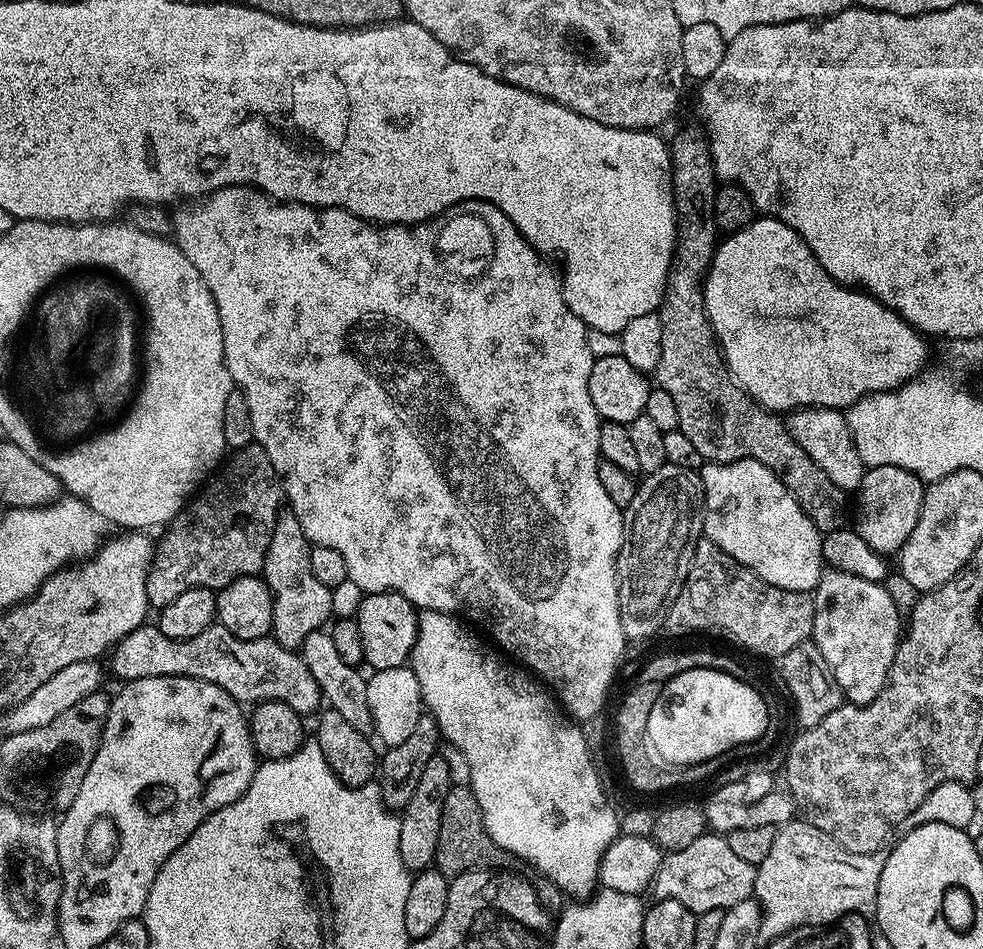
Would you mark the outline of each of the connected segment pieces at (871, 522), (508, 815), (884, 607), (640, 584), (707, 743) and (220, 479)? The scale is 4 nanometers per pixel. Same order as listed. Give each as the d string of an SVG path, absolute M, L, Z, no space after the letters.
M898 466L868 468L854 496L854 527L858 535L866 538L874 550L885 554L899 553L906 538L914 534L914 526L918 526L925 487L925 481L918 479L910 470L902 470Z
M421 611L416 617L416 631L418 633L412 654L410 657L410 667L412 673L418 678L420 693L424 699L423 707L433 716L440 727L441 737L445 741L449 740L451 747L455 751L462 753L468 767L468 784L472 793L478 798L478 806L482 810L482 818L486 830L494 842L498 842L505 848L511 856L515 856L517 861L533 864L540 872L545 872L558 887L564 892L569 892L569 897L576 898L581 892L581 897L587 898L593 895L600 879L600 859L603 858L606 850L614 843L620 831L618 812L610 803L607 793L600 782L599 770L590 765L588 760L591 758L591 750L588 749L587 738L583 731L571 719L563 720L560 717L561 709L548 708L546 699L540 699L542 694L539 683L532 684L533 677L527 671L520 670L516 676L517 665L507 664L504 660L499 660L497 649L488 646L484 652L484 644L476 636L468 636L469 625L461 617L450 612L428 612Z
M825 571L814 589L811 643L822 650L849 704L869 704L888 685L888 675L902 639L901 609L894 606L883 583L866 582L854 574Z
M666 463L643 479L634 502L623 509L624 537L616 559L618 606L628 642L648 640L665 627L668 611L688 577L696 543L704 536L704 484L697 469Z
M695 668L694 670L686 670L686 674L678 674L678 678L667 680L662 685L658 694L658 702L654 702L654 710L650 710L649 734L652 740L656 741L656 747L663 753L663 757L667 765L685 766L690 764L705 763L707 759L712 759L716 755L721 755L723 752L730 751L742 743L750 743L759 741L764 735L763 732L768 728L768 704L760 697L758 689L754 688L751 683L734 678L725 672L719 672L713 668Z
M250 443L244 448L235 449L223 461L219 472L207 481L203 491L189 499L180 513L167 525L168 533L158 540L152 569L148 572L146 582L148 603L153 609L165 608L167 604L174 602L174 598L178 598L178 594L182 594L182 590L219 590L225 588L232 580L243 576L260 576L264 571L270 534L274 534L274 522L282 511L282 481L270 462L270 454L266 454L261 444Z

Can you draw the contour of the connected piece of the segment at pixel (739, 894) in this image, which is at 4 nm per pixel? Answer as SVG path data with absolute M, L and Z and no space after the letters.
M720 834L699 836L690 846L669 852L661 859L650 892L656 900L677 900L697 914L706 910L727 910L749 899L756 886L756 865L738 858Z

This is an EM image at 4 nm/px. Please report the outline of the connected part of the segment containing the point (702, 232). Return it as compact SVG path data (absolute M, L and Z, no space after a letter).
M703 127L684 128L673 140L670 140L670 151L672 153L672 196L676 199L676 219L678 221L678 241L676 243L676 254L672 260L672 270L668 274L666 287L664 289L664 303L658 309L658 315L662 322L662 359L658 361L654 373L655 383L670 398L674 398L674 406L678 406L678 429L690 443L698 449L698 454L710 464L729 464L739 460L757 460L762 466L769 468L775 476L786 486L786 490L802 506L814 526L823 534L833 532L845 527L850 512L844 507L849 507L850 500L846 493L834 486L830 478L794 442L794 438L788 433L787 423L777 413L769 412L768 409L757 404L735 380L724 362L724 354L720 345L716 343L716 335L712 329L712 323L708 317L708 311L704 305L704 277L708 274L708 267L712 265L712 255L716 253L718 243L718 229L714 218L714 198L718 187L716 167L712 161L712 150L708 143L708 137Z

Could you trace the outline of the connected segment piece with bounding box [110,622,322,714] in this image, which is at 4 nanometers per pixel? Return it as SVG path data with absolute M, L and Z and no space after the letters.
M145 622L119 640L110 652L112 672L120 682L151 676L189 676L214 682L214 686L222 686L226 694L241 702L277 700L301 714L315 713L322 704L321 692L311 677L305 657L296 655L300 654L291 648L283 648L268 636L257 640L232 636L230 630L218 622L202 630L202 634L194 634L194 638L185 640L166 638L159 626Z

